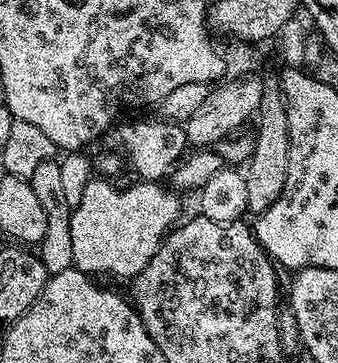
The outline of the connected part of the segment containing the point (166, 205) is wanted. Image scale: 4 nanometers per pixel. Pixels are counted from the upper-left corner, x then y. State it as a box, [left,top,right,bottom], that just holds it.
[70,179,179,279]

